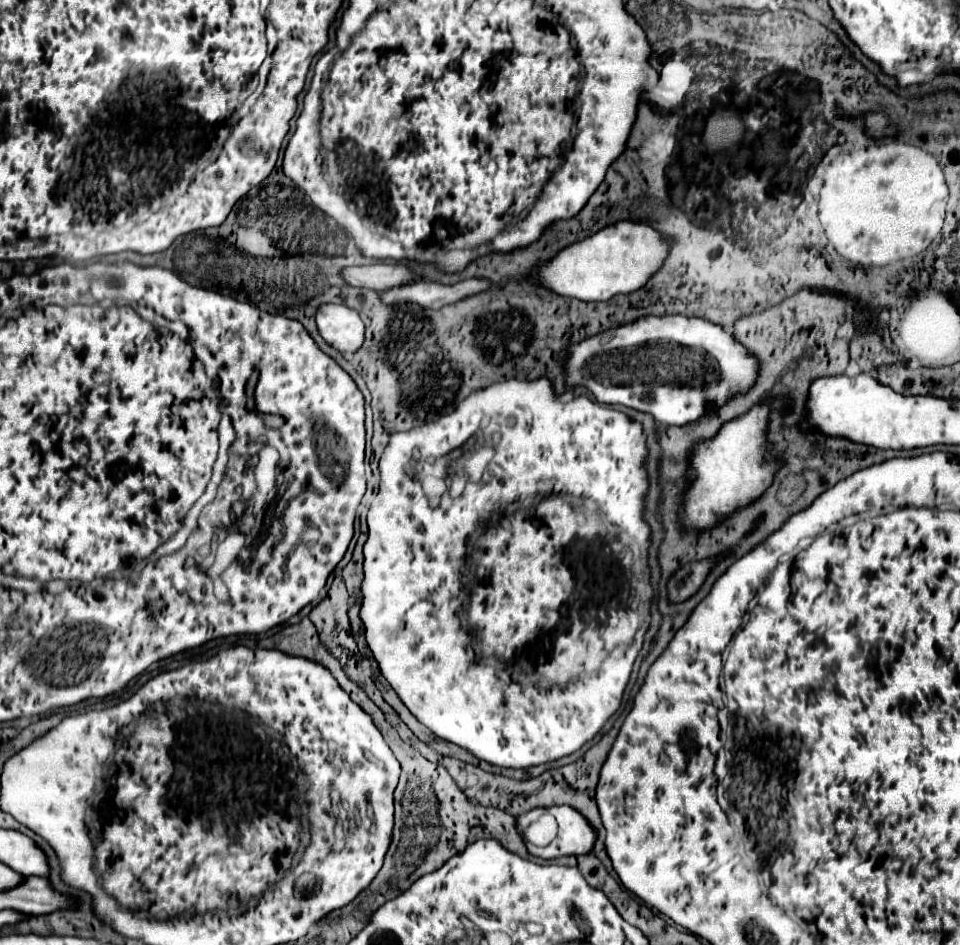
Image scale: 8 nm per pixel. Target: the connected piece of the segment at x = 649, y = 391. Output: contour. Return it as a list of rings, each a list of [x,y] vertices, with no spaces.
[[[646,316],[646,320],[638,320],[638,324],[626,324],[626,328],[614,328],[610,332],[602,332],[602,336],[594,336],[594,340],[584,340],[582,344],[574,344],[570,348],[570,360],[568,360],[568,386],[584,386],[588,388],[598,402],[602,404],[620,404],[628,406],[640,412],[648,412],[656,418],[658,424],[668,424],[668,426],[686,426],[692,422],[698,422],[706,414],[712,414],[724,406],[724,402],[732,400],[736,394],[746,394],[750,388],[754,388],[756,380],[760,376],[760,360],[728,330],[724,330],[720,324],[714,324],[706,318],[688,318],[688,316]]]

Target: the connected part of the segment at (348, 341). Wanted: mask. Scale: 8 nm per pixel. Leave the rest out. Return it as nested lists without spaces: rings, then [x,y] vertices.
[[[320,304],[316,326],[320,336],[340,352],[356,352],[362,346],[364,324],[358,312],[344,304]]]

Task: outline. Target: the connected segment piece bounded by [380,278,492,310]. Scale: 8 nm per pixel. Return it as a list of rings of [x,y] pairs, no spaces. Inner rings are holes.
[[[472,278],[472,280],[458,282],[454,286],[444,286],[444,284],[438,284],[438,282],[418,280],[418,282],[412,282],[412,284],[400,286],[400,288],[386,290],[380,296],[386,304],[396,304],[396,302],[402,302],[402,300],[410,300],[410,302],[416,302],[424,308],[438,310],[446,304],[460,302],[468,296],[486,292],[490,288],[492,288],[490,280],[486,280],[486,278]]]

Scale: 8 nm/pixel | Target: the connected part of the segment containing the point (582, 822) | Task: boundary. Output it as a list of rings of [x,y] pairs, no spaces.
[[[550,806],[550,808],[534,808],[522,816],[518,816],[520,832],[526,830],[534,820],[542,814],[552,814],[558,820],[558,836],[546,848],[538,848],[528,844],[530,854],[540,858],[560,858],[560,856],[582,856],[592,852],[594,842],[598,838],[596,828],[574,808],[570,806]]]

